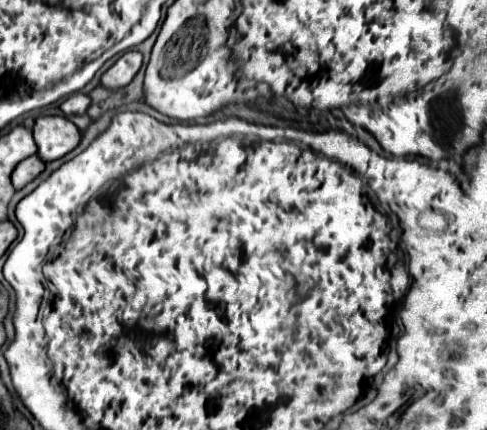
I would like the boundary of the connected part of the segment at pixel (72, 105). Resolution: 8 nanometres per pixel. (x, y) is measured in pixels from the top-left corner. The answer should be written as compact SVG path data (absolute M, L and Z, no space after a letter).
M75 93L75 95L71 95L69 99L65 99L65 101L59 105L59 109L61 109L67 117L71 117L71 115L83 115L89 105L91 105L91 97L89 97L89 95L85 95L85 93Z

